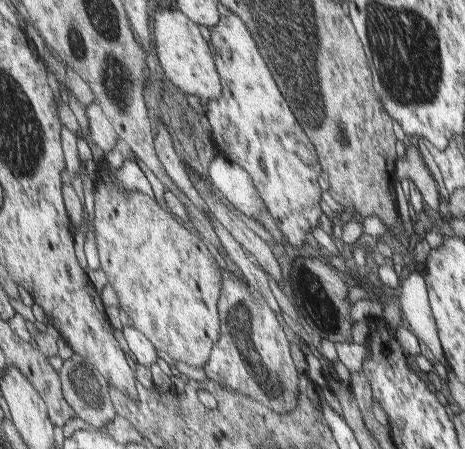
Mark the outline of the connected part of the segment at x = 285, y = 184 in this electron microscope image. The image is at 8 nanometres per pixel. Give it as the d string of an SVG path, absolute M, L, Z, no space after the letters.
M218 1L218 5L220 21L217 26L211 28L211 40L216 52L216 65L223 85L223 96L207 101L206 118L212 127L212 138L223 156L240 164L249 172L249 176L255 180L255 186L257 186L259 194L263 196L269 212L273 214L277 226L281 228L285 240L299 249L306 243L307 234L319 224L319 218L323 214L323 210L321 210L323 181L319 178L324 169L319 162L319 150L306 132L306 128L301 126L295 112L289 108L284 94L277 88L277 82L273 80L273 74L269 72L263 56L259 54L259 48L257 48L253 36L249 34L245 22L233 10L229 10L225 4Z

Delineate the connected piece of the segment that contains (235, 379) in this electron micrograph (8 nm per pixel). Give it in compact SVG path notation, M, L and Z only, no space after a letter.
M224 274L219 309L222 333L213 347L211 360L203 369L207 378L269 407L273 412L291 412L296 407L299 374L291 358L291 342L287 340L272 305L245 278L241 280L233 274Z

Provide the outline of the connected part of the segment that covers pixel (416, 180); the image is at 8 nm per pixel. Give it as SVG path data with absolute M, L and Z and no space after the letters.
M414 143L413 146L415 148L407 148L404 156L397 157L396 171L393 172L393 176L398 181L402 179L411 181L419 190L424 203L437 210L440 195L437 194L431 171L427 170L427 165Z

